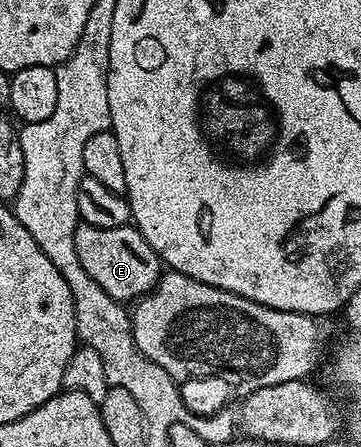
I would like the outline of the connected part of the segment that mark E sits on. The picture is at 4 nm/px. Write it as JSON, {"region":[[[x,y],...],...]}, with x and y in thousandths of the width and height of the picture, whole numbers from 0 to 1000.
{"region":[[[224,497],[205,515],[205,559],[216,559],[216,586],[227,586],[238,613],[249,613],[305,667],[335,676],[385,671],[429,644],[449,615],[438,568],[427,568],[416,541],[393,532],[374,506],[285,510]]]}

